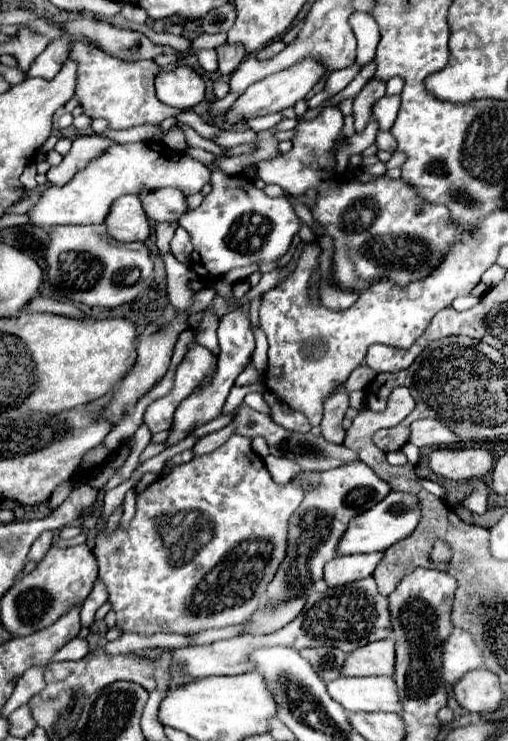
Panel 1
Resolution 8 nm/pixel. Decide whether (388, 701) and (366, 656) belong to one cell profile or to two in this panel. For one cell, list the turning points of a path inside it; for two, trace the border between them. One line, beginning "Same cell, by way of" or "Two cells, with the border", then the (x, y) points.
Two cells, with the border (341, 675), (349, 677), (378, 677), (381, 675), (392, 677)

